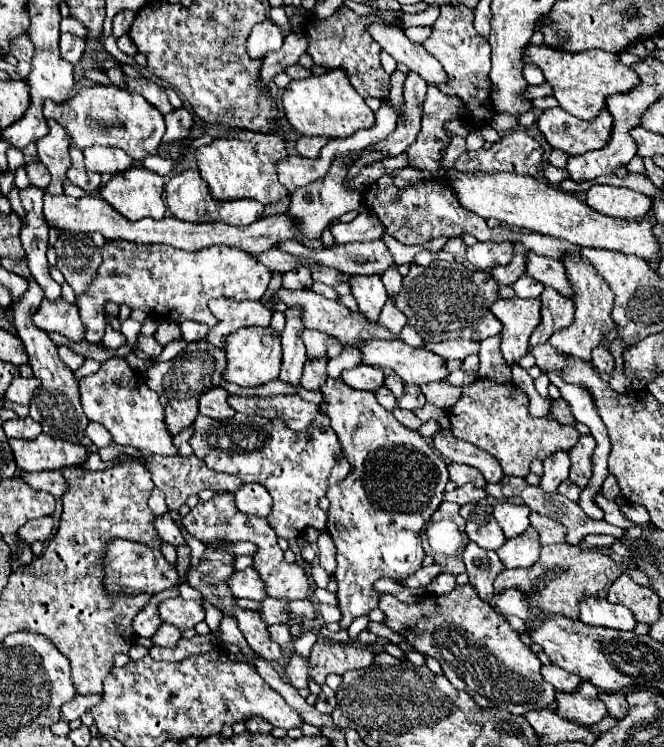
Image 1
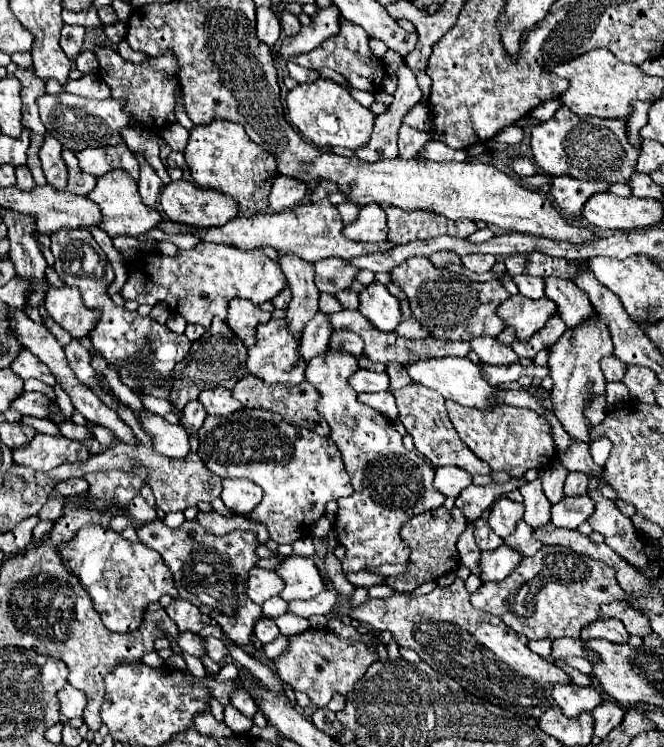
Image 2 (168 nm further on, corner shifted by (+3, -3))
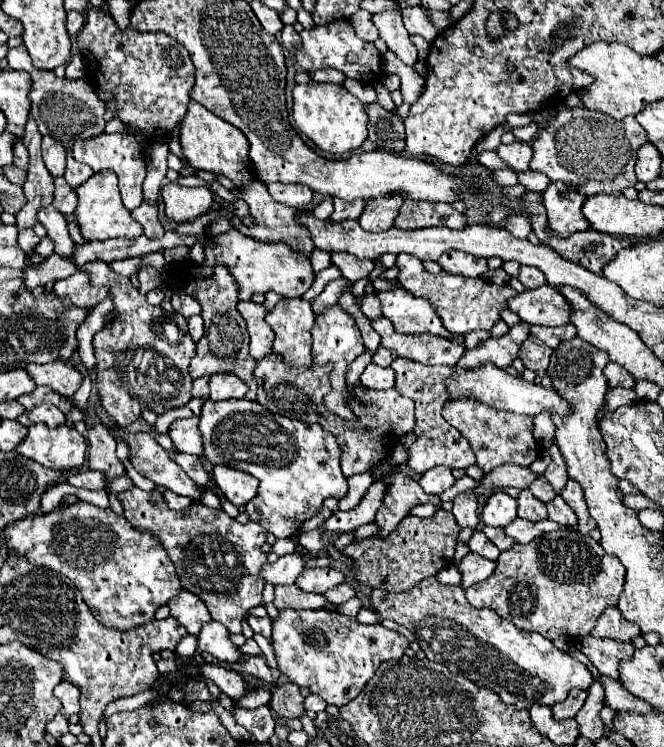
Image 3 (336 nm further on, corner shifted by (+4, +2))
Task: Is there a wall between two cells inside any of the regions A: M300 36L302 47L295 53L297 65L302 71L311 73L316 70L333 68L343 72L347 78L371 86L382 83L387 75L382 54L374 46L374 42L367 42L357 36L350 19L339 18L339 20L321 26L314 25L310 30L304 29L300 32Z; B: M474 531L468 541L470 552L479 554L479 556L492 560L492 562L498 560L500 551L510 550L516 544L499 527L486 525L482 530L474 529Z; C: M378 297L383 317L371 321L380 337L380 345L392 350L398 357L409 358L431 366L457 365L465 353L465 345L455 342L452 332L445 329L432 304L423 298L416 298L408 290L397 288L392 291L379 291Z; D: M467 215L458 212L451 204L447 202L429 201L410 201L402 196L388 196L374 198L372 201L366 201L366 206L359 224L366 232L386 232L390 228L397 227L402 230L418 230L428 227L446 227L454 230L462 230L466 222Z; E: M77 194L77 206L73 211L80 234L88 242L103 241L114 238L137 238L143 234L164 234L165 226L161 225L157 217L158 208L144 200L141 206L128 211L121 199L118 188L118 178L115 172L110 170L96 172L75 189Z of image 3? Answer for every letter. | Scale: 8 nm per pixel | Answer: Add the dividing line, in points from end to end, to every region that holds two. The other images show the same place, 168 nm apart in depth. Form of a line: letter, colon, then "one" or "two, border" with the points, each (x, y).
A: one
B: two, border (482, 530), (490, 540), (500, 550)
C: two, border (383, 317), (399, 333), (430, 333), (453, 341)
D: two, border (405, 200), (394, 218), (394, 226)
E: two, border (131, 211), (130, 215), (142, 228), (143, 233)

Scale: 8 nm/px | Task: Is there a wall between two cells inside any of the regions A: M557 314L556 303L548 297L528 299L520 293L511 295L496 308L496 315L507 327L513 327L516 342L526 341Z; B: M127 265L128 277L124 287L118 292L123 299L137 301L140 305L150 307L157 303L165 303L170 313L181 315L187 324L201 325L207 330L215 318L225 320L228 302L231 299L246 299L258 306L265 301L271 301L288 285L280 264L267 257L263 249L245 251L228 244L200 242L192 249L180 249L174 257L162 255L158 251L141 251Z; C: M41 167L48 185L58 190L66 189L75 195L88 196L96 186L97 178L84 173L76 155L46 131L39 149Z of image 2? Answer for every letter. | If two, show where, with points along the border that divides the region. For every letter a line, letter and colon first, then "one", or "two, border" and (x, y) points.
A: one
B: one
C: two, border (63, 148), (60, 153), (67, 168), (66, 188)

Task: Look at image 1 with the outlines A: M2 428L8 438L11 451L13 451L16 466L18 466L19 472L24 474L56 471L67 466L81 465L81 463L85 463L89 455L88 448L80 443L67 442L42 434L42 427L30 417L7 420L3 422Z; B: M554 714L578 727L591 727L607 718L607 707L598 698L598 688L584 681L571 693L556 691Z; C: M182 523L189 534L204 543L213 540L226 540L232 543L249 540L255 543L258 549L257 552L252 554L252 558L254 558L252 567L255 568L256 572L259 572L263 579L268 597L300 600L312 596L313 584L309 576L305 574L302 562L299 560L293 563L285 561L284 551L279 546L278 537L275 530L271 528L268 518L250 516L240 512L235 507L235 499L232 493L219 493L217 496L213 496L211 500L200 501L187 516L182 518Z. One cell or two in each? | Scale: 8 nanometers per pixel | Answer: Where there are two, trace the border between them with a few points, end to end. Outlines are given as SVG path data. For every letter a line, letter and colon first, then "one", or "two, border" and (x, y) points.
A: two, border (41, 434), (32, 439), (8, 439)
B: one
C: one

